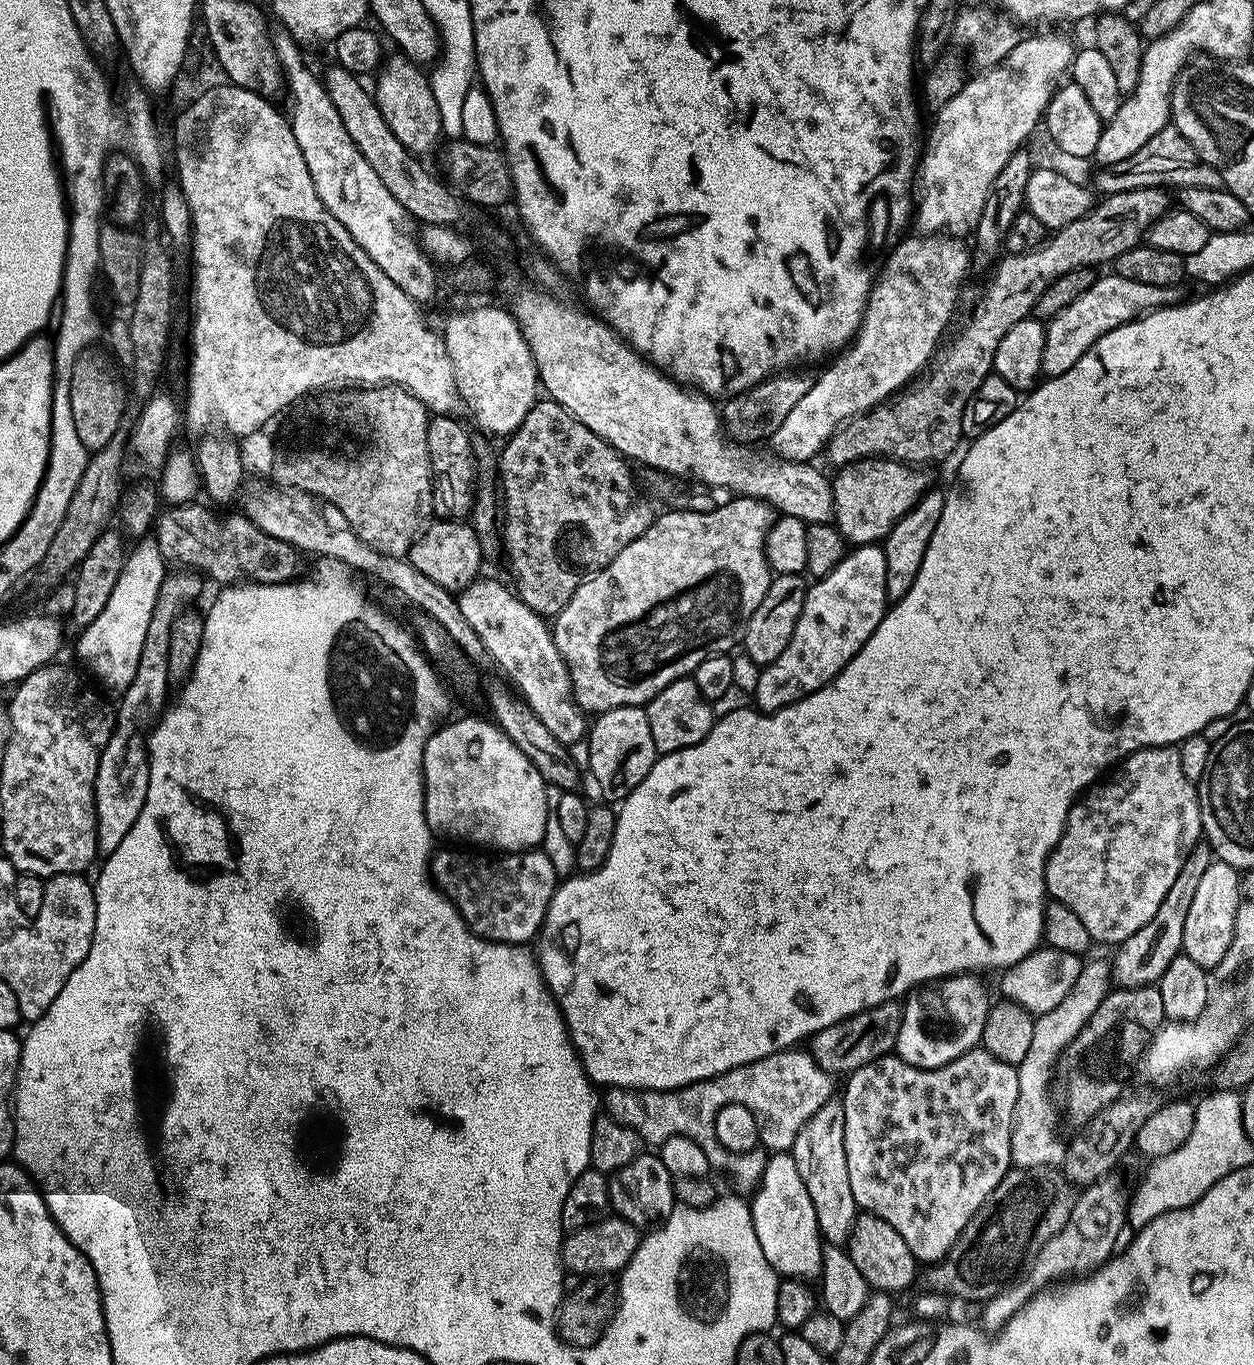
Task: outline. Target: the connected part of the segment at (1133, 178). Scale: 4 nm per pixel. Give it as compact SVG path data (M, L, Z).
M1171 126L1154 134L1154 138L1150 138L1150 142L1142 146L1142 150L1134 150L1130 158L1122 158L1122 162L1103 165L1099 171L1095 187L1097 189L1100 187L1101 193L1104 194L1139 188L1158 188L1169 186L1168 184L1176 184L1177 189L1221 187L1218 170L1214 170L1214 166L1198 158L1194 146L1190 146L1190 142L1186 142L1186 138L1182 138L1182 134L1178 134L1178 130Z

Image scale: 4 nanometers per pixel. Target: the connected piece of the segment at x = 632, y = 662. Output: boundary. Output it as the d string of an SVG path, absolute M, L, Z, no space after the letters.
M736 496L728 498L728 501L717 503L714 510L709 512L672 512L661 511L656 521L648 527L646 534L634 538L614 562L606 565L601 572L594 574L578 590L574 590L574 598L566 602L551 625L552 637L558 646L558 654L562 654L564 665L568 667L568 673L572 679L572 693L576 699L576 705L583 708L585 713L601 714L616 707L630 707L632 705L647 705L659 692L666 690L670 682L691 677L692 673L702 661L711 656L731 653L732 647L739 645L744 639L744 631L750 622L750 614L758 610L758 602L766 598L766 590L770 586L774 575L768 567L768 559L764 553L764 543L768 537L768 531L772 528L774 510L763 500L755 500L749 496Z

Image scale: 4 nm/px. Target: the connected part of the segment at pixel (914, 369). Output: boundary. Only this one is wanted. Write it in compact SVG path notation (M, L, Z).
M912 234L909 240L902 241L889 254L880 276L878 272L875 277L856 339L831 361L833 364L821 376L819 374L815 377L815 384L795 403L794 410L786 415L781 425L770 432L771 451L775 455L782 460L811 461L814 458L812 456L825 449L828 440L842 424L883 404L925 371L941 343L940 335L947 330L952 320L952 311L960 296L960 283L968 272L970 252L964 249L964 242L948 234Z

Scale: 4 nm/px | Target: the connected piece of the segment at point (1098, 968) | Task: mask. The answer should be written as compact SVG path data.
M1106 959L1085 961L1078 980L1070 993L1053 1010L1035 1017L1033 1041L1022 1062L1017 1065L1018 1102L1011 1132L1011 1158L1017 1168L1044 1168L1063 1165L1067 1143L1060 1138L1054 1127L1060 1122L1060 1112L1050 1096L1050 1080L1065 1049L1075 1040L1094 1010L1102 1006L1113 987L1112 965Z

